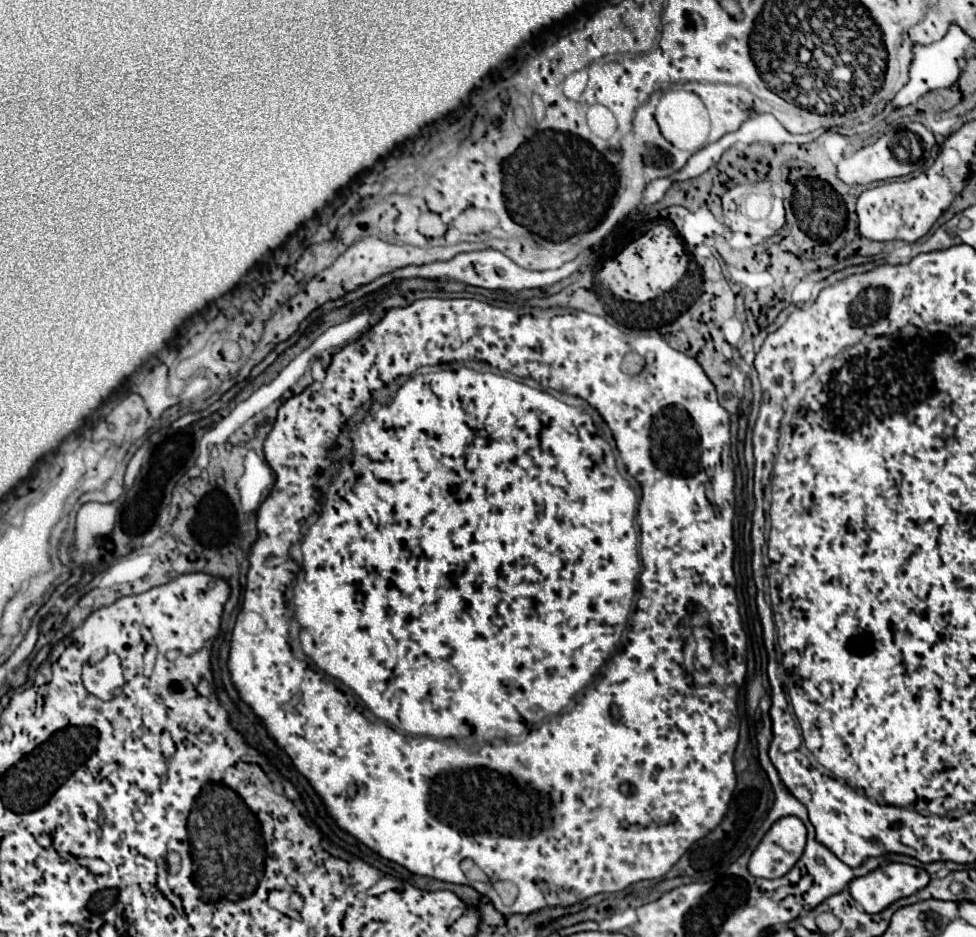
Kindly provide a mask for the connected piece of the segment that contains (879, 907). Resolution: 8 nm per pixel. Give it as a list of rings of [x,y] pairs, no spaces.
[[[884,863],[868,875],[850,881],[850,895],[868,913],[880,913],[896,899],[908,897],[928,885],[930,875],[908,863]]]

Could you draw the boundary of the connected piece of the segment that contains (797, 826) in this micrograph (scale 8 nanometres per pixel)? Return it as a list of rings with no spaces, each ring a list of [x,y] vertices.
[[[794,815],[778,819],[754,849],[748,871],[754,877],[776,879],[786,875],[806,845],[806,827]]]

